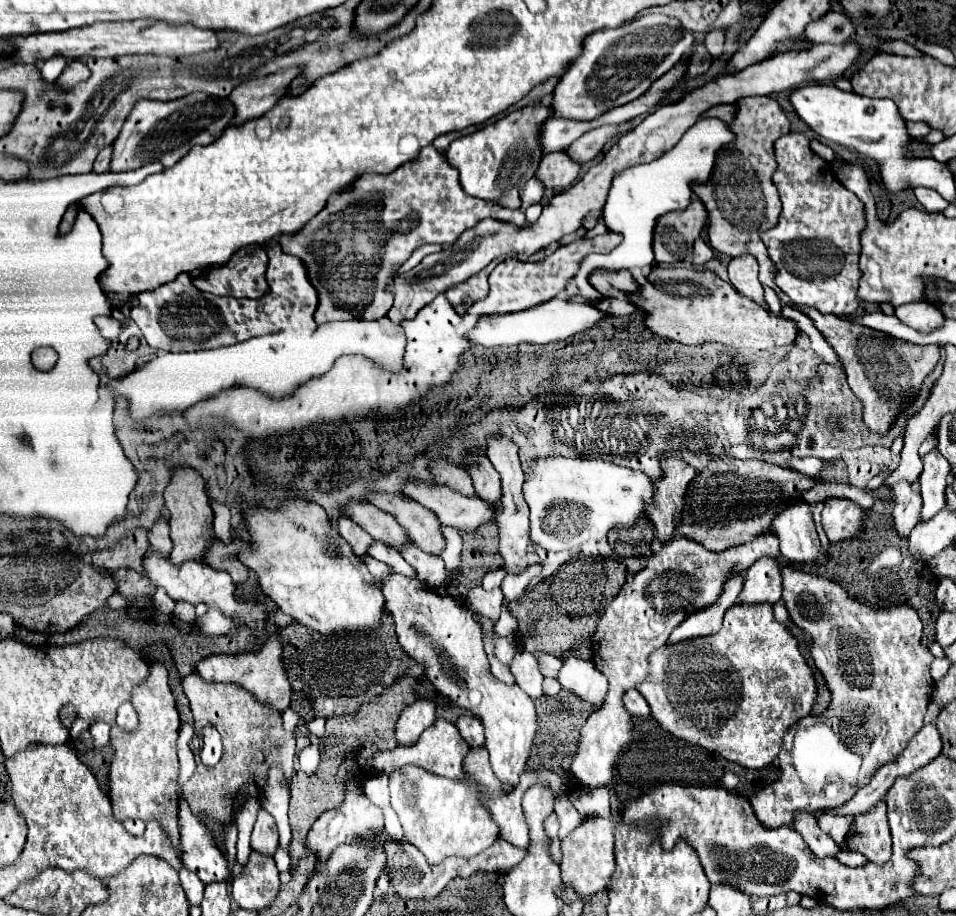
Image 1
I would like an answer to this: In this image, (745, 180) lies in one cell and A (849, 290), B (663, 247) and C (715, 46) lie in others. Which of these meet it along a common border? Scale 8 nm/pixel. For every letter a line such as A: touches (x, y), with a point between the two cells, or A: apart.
A: touches (778, 215)
B: touches (704, 208)
C: apart

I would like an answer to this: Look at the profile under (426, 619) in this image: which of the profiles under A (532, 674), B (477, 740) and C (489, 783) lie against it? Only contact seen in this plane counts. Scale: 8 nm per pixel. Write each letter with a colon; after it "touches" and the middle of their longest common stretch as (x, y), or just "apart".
A: touches (524, 691)
B: touches (482, 727)
C: touches (492, 770)

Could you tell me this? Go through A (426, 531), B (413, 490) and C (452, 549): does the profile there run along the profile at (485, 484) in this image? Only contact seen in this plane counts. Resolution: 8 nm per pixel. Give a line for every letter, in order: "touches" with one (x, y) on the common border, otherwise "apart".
A: apart
B: touches (482, 498)
C: apart

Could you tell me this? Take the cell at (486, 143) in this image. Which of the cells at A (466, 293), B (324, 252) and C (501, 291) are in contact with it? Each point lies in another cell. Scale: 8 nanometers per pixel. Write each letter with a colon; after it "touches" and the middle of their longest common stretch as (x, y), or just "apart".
A: apart
B: touches (471, 194)
C: apart

